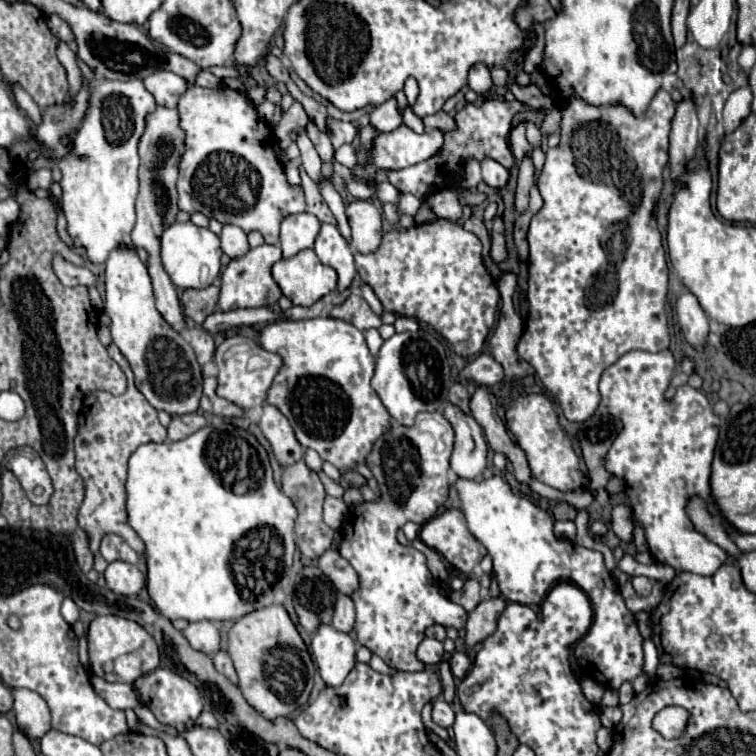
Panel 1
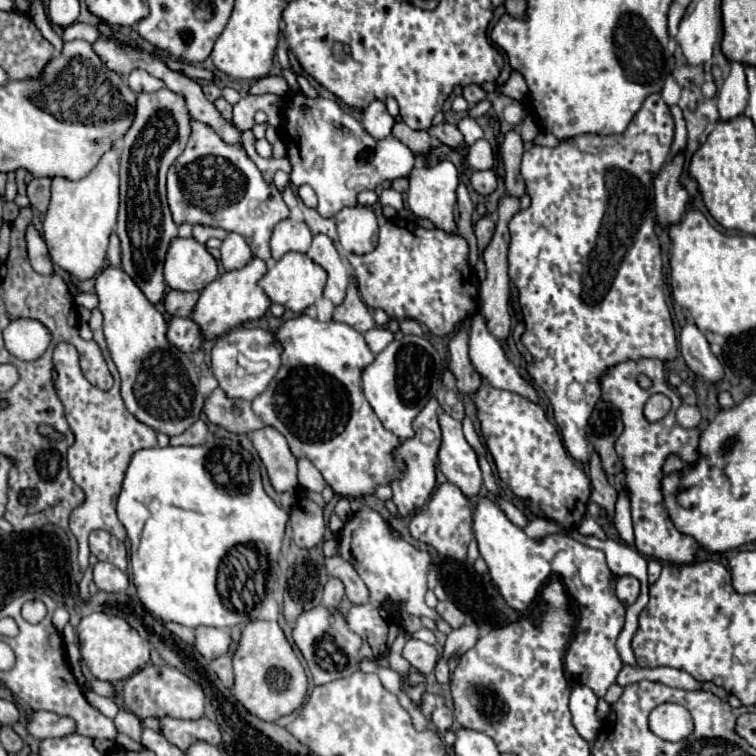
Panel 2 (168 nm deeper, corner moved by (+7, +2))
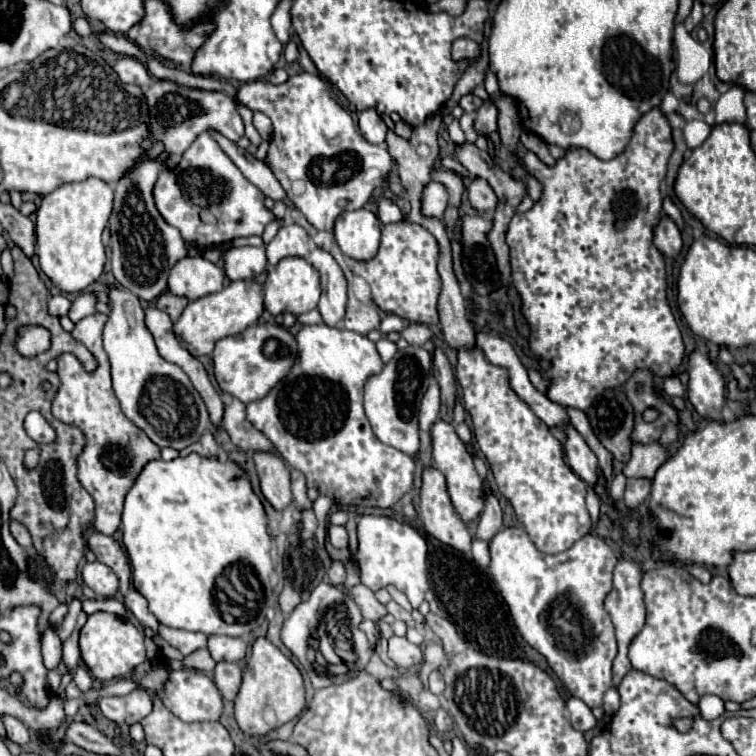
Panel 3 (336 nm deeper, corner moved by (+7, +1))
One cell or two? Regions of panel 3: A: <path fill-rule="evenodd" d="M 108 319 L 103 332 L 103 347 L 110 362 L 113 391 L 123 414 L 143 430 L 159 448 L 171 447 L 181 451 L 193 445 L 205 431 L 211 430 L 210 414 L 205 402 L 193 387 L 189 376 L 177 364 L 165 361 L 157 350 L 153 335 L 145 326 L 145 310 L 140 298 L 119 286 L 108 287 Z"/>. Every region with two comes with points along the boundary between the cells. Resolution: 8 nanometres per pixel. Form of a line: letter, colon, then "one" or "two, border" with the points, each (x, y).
A: one

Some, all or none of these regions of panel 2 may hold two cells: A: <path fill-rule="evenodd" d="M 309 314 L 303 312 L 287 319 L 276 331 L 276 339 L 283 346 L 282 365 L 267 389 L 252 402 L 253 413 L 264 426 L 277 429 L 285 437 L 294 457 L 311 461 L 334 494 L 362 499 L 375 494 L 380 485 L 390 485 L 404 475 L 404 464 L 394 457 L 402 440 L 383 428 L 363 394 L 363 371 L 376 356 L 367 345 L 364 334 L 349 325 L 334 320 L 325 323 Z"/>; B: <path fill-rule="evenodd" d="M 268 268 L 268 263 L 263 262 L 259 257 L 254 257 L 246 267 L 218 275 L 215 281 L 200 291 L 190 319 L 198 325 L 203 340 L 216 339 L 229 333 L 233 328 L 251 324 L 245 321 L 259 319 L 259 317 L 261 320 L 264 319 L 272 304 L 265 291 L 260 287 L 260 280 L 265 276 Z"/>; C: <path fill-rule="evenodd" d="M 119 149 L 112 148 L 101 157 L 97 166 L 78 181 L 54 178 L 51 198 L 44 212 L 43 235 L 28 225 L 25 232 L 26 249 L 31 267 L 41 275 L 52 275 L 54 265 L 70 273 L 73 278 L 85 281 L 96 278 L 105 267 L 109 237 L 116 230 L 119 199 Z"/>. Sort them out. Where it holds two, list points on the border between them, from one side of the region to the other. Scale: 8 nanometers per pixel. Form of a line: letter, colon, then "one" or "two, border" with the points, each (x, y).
A: one
B: one
C: two, border (42, 235), (48, 256), (54, 264)

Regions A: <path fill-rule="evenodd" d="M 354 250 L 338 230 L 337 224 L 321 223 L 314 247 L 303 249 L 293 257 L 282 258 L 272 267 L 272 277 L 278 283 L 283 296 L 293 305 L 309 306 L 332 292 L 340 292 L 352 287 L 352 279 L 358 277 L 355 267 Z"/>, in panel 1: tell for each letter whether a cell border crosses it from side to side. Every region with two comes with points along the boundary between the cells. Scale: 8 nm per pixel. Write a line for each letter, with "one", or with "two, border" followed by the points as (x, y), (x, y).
A: two, border (313, 248), (317, 257), (325, 264), (331, 266), (337, 274), (337, 291)

